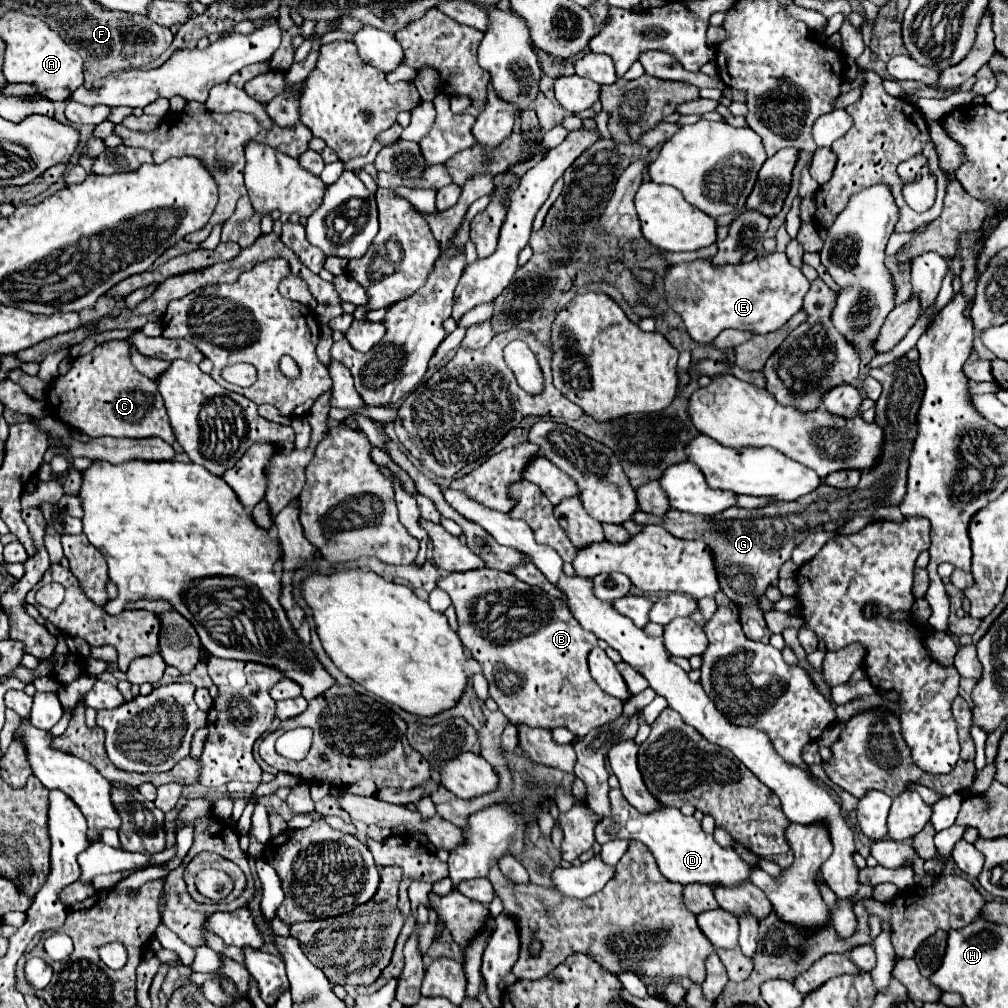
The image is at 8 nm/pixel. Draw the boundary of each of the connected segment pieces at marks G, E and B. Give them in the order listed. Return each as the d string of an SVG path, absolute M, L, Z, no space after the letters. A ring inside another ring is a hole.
M905 358L871 370L871 376L883 386L883 394L875 404L875 422L883 428L885 438L877 464L861 474L861 482L857 484L857 488L839 490L821 484L817 492L797 502L769 504L767 514L753 514L733 506L725 512L719 512L717 516L693 516L671 508L659 520L661 526L675 538L701 540L709 546L721 590L727 594L727 598L743 606L741 626L751 640L769 642L771 638L771 632L763 618L763 610L757 606L755 596L763 594L767 586L775 584L777 572L791 558L793 546L797 546L809 532L837 530L853 516L873 518L881 506L901 506L901 500L907 492L909 452L913 450L913 440L917 436L917 412L921 406L925 384L917 362Z
M771 252L735 266L715 266L709 264L709 258L675 264L667 268L663 288L669 308L683 318L689 336L699 344L709 344L727 328L743 328L757 334L781 328L801 310L809 282L799 268L789 264L783 252Z
M477 568L473 572L453 572L449 576L443 576L437 580L437 586L451 596L459 620L457 636L471 652L471 656L481 664L483 676L489 682L489 696L497 702L499 710L509 718L509 722L523 722L549 730L557 726L567 726L575 736L581 738L589 730L599 728L609 720L621 716L623 702L603 692L589 674L587 654L593 646L597 646L597 638L593 636L593 632L577 624L577 620L569 612L569 606L563 600L541 592L541 588L533 588L525 582L519 582L509 572L497 572L497 576L499 584L495 582L495 570ZM499 626L509 628L509 632L505 632L501 640Z

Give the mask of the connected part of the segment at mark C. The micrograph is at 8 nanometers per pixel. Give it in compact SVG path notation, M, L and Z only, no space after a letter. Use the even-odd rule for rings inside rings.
M121 340L103 342L95 346L89 354L75 358L69 372L51 382L45 404L51 416L71 428L85 432L91 438L157 436L169 444L175 442L157 384L147 376L141 376L141 372L133 368L129 358L129 346L121 344Z

